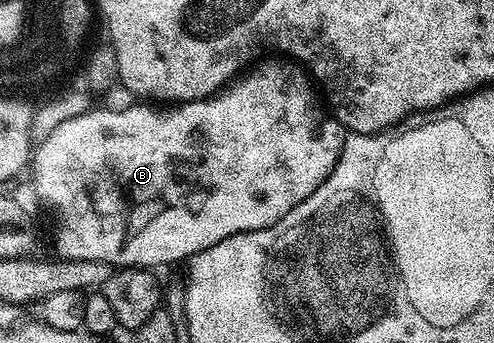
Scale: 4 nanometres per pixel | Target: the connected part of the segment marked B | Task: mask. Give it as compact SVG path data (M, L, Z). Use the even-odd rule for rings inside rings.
M265 57L254 62L248 70L238 74L232 82L207 99L196 99L190 103L176 105L145 106L149 107L134 105L129 109L123 109L121 113L104 109L89 110L85 115L63 121L54 131L40 140L41 145L38 149L36 146L31 159L33 187L37 190L38 197L53 207L54 213L57 214L56 254L60 258L103 261L115 269L123 267L158 269L157 267L163 266L164 263L177 263L180 259L188 261L203 249L211 249L211 245L219 245L219 241L235 233L267 229L283 217L287 217L287 213L291 213L295 205L307 201L307 197L311 197L311 193L315 193L315 189L319 189L319 185L327 181L327 177L339 161L347 134L341 122L333 118L323 106L310 76L296 62L285 57Z

